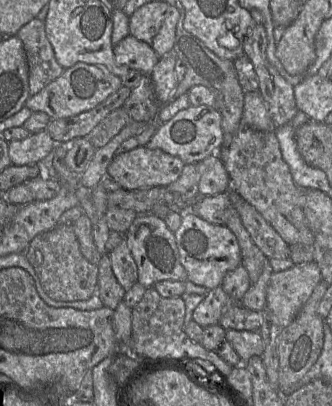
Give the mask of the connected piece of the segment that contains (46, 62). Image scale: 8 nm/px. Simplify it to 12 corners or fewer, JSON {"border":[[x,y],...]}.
{"border":[[37,17],[17,32],[34,95],[64,68]]}

